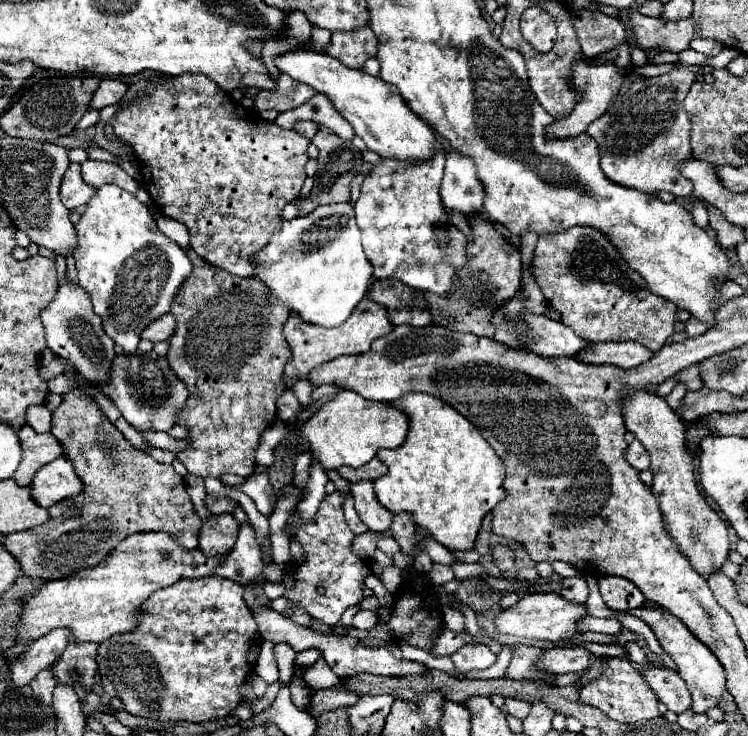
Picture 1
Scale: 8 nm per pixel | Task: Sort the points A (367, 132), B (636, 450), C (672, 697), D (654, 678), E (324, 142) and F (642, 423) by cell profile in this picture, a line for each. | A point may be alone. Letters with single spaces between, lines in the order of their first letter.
A
B
C D
E
F

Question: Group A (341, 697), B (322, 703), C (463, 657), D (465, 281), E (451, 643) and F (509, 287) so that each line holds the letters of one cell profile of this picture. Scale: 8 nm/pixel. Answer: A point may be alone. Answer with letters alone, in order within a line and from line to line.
A B
C
D F
E

